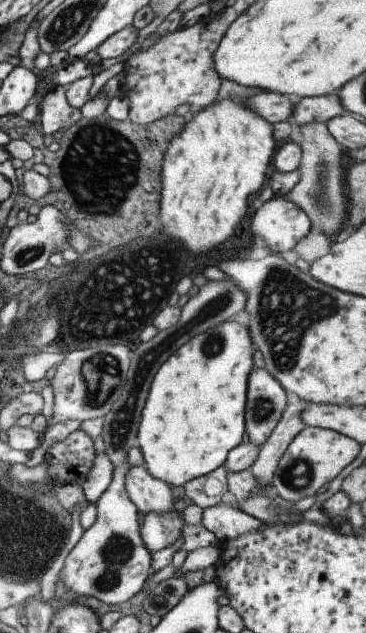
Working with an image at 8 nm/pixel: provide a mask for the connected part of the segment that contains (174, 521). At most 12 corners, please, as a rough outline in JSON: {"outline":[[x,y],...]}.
{"outline":[[179,512],[147,513],[139,533],[150,554],[177,541]]}

